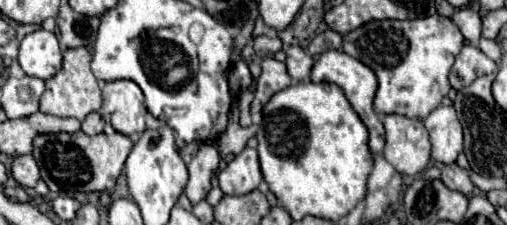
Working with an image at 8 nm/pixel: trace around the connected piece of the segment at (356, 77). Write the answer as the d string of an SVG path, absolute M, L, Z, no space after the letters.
M329 50L329 52L321 54L319 60L315 62L315 66L311 70L311 80L313 82L333 82L345 92L345 96L351 102L353 110L359 114L359 118L363 120L363 124L369 130L369 150L371 150L371 154L381 156L383 148L385 148L385 128L383 128L381 118L373 110L373 96L377 92L377 76L375 76L375 72L369 66L361 64L357 58L345 54L343 50Z

